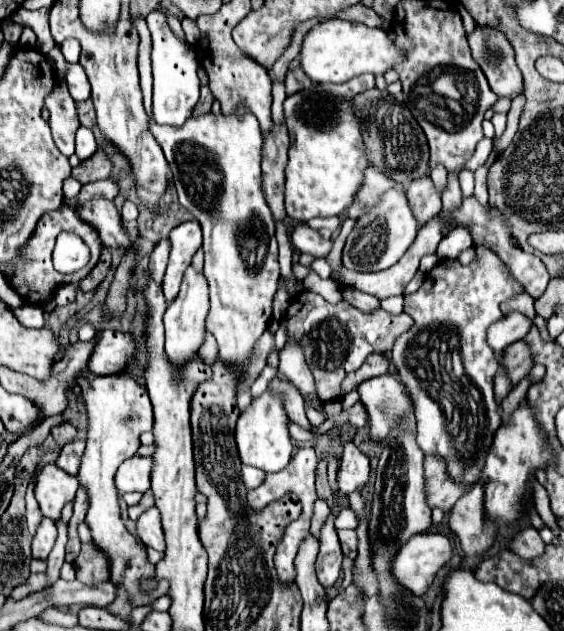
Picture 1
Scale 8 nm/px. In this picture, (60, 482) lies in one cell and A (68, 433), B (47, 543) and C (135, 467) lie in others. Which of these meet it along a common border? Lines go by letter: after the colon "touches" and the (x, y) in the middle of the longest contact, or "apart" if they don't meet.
A: apart
B: touches (50, 518)
C: apart

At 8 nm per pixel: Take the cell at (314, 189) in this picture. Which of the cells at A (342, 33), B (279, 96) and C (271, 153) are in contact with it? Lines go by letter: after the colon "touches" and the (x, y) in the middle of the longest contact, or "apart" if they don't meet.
A: touches (343, 82)
B: touches (283, 109)
C: touches (284, 168)

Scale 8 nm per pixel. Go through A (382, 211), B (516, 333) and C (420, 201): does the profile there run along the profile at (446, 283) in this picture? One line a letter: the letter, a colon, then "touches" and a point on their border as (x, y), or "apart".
A: apart
B: touches (486, 337)
C: apart

